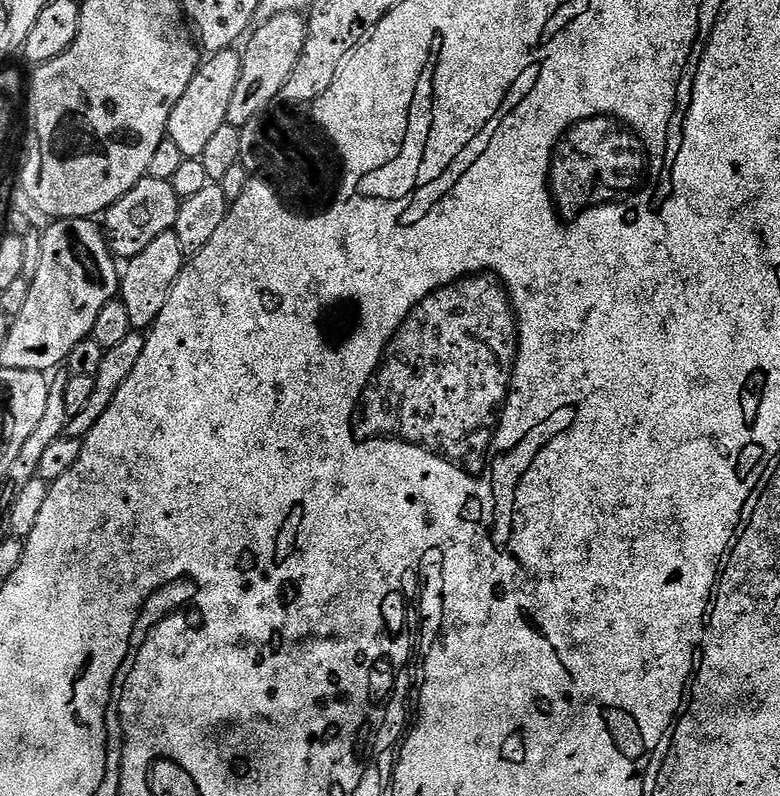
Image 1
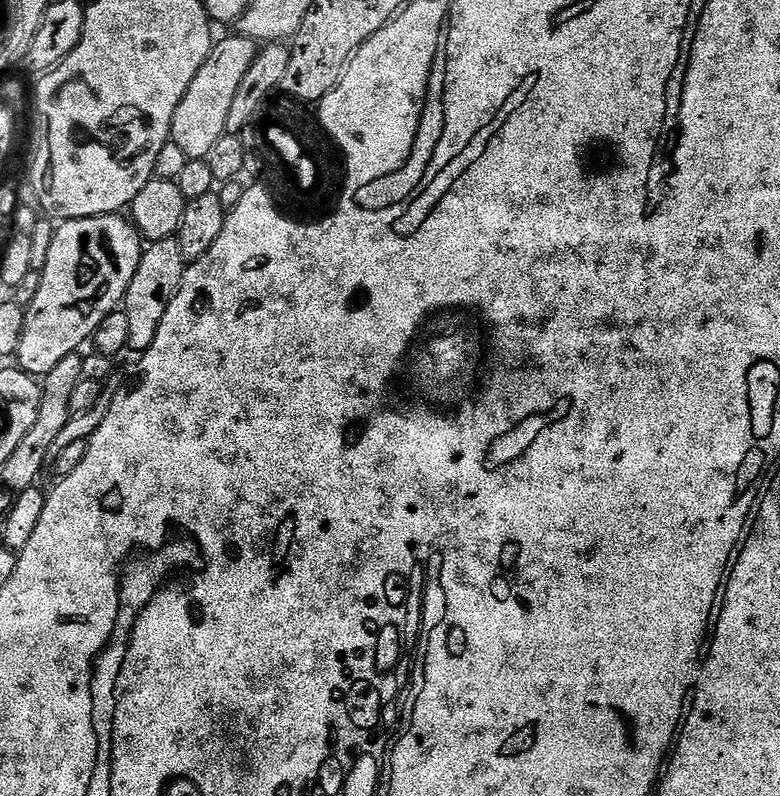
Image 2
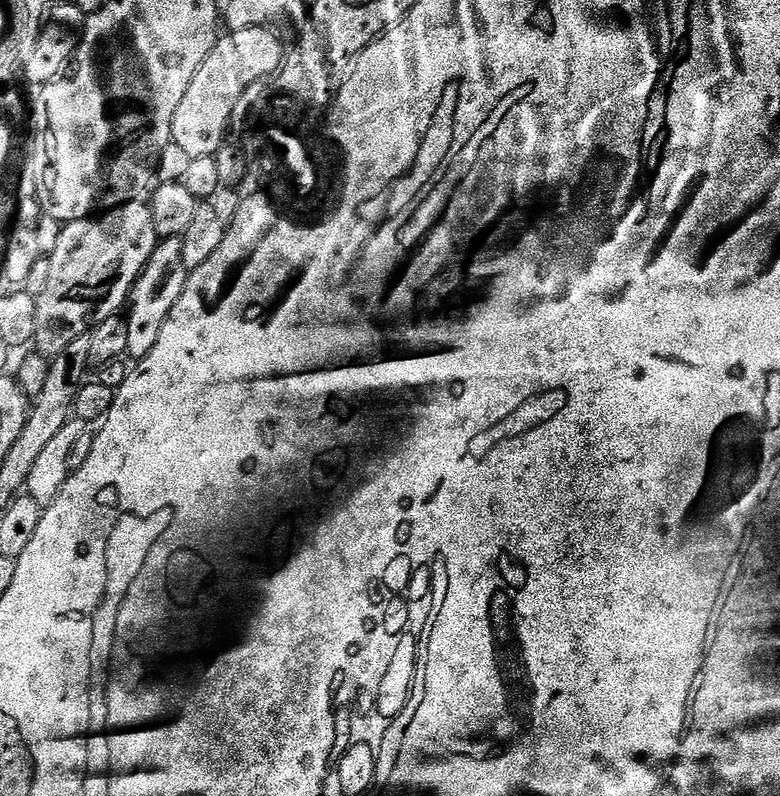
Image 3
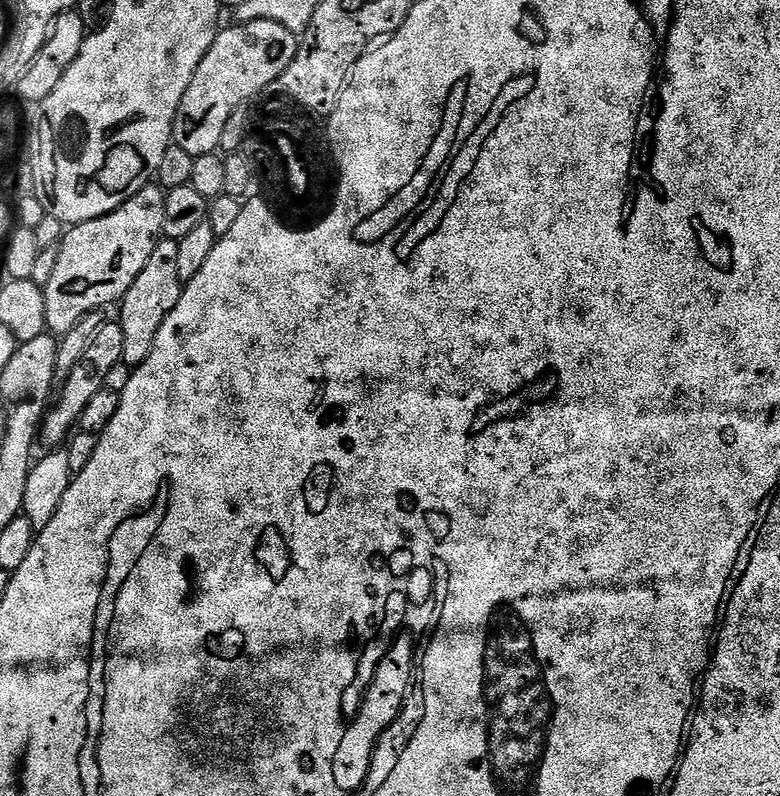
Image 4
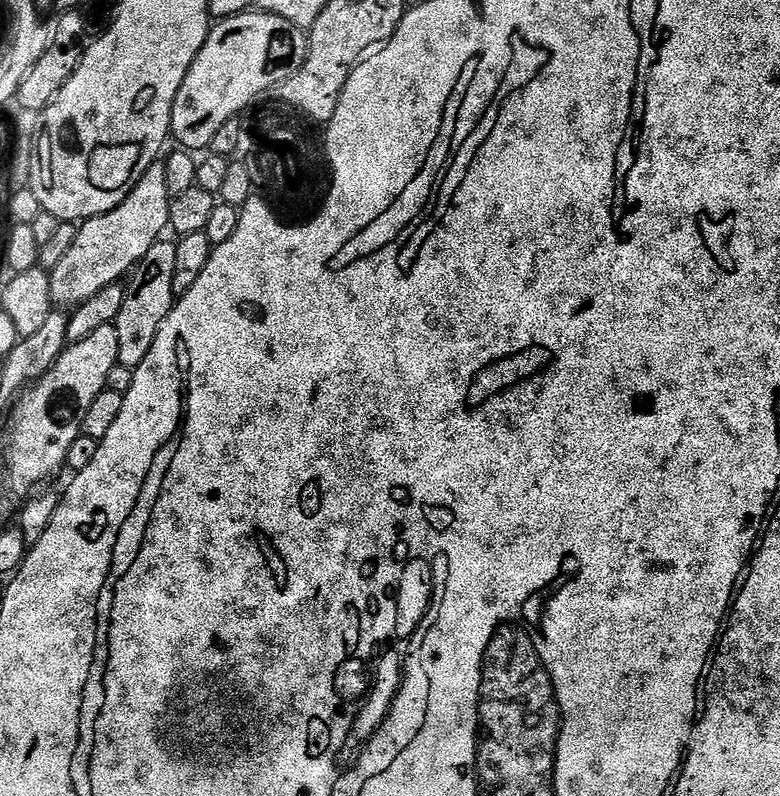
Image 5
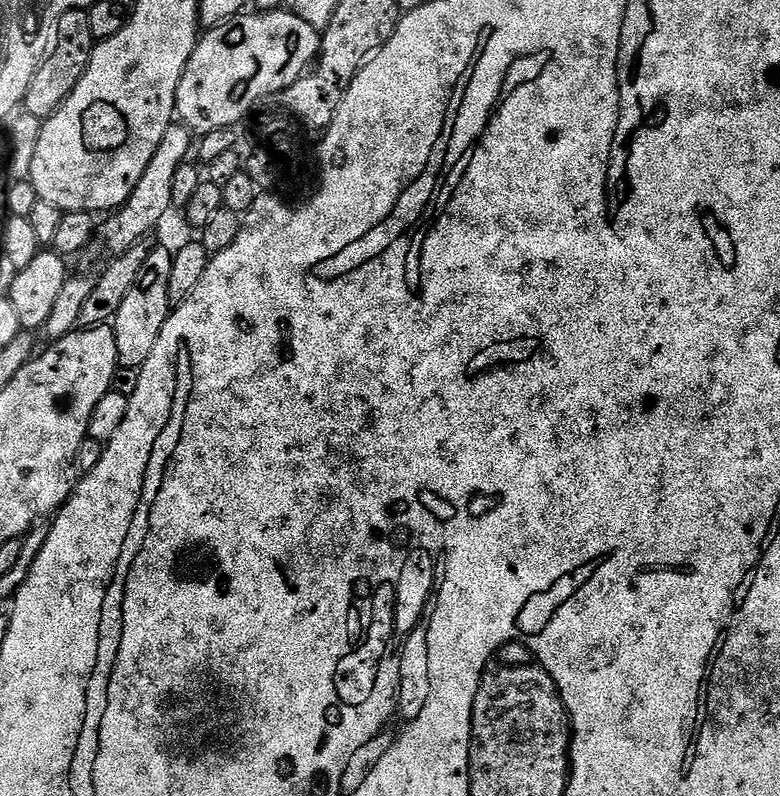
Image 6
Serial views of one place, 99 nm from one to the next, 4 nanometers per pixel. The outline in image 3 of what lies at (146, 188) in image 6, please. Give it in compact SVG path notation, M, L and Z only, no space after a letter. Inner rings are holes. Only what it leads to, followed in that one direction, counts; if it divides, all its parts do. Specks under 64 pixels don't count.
M139 198L113 207L105 216L65 223L58 242L47 257L50 275L36 298L34 348L39 355L51 358L62 354L70 342L91 333L106 318L117 315L127 305L132 285L140 277L158 237L152 221L152 209Z

